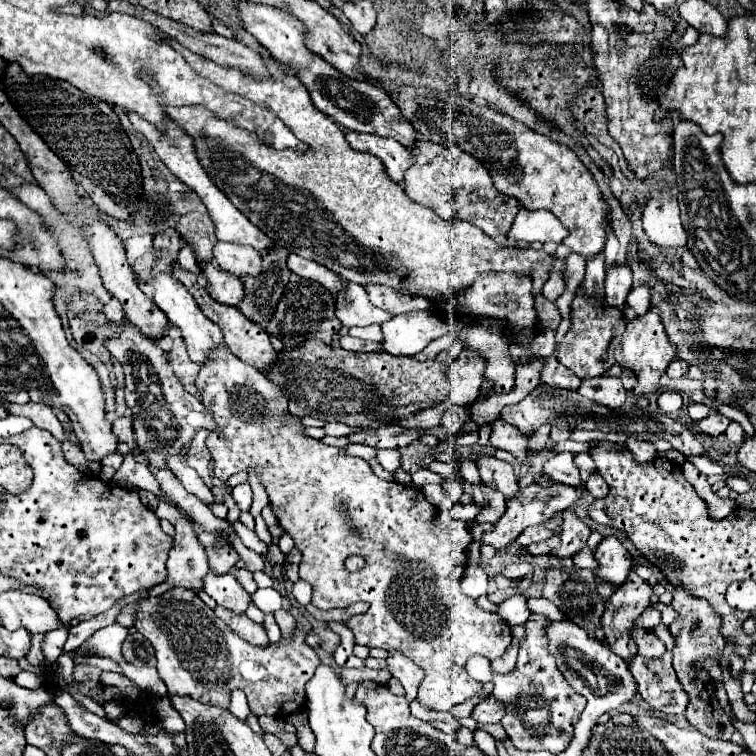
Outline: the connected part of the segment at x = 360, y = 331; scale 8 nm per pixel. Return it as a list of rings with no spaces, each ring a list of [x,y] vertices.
[[[378,324],[364,326],[364,328],[350,328],[348,334],[352,334],[354,338],[364,338],[364,340],[374,340],[374,342],[382,340],[382,332],[380,332]]]

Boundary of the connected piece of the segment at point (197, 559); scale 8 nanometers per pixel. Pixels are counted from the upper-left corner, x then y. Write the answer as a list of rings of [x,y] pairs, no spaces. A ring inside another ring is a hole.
[[[158,498],[156,516],[158,518],[168,518],[174,524],[174,528],[176,528],[176,536],[174,536],[174,546],[172,546],[168,562],[166,562],[168,580],[164,584],[160,584],[160,586],[154,586],[150,590],[150,596],[160,596],[160,594],[164,594],[166,590],[170,590],[174,586],[184,586],[184,588],[190,588],[190,590],[200,590],[202,588],[202,578],[208,574],[210,566],[208,566],[208,558],[206,558],[206,548],[200,544],[200,540],[198,540],[198,536],[194,532],[194,522],[188,520],[178,508],[174,508],[172,504],[168,504],[162,498]]]

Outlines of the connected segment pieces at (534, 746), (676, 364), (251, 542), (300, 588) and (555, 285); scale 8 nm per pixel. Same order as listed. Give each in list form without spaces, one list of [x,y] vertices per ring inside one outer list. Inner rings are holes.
[[[530,614],[530,618],[520,624],[524,628],[524,636],[518,638],[518,660],[512,672],[494,672],[486,656],[472,656],[466,670],[474,680],[490,682],[494,686],[492,696],[506,706],[502,726],[518,750],[550,750],[558,754],[568,748],[574,736],[574,724],[580,718],[586,700],[570,688],[560,674],[554,656],[548,652],[548,624],[550,618],[544,614]]]
[[[674,358],[674,360],[670,362],[668,370],[666,370],[666,374],[668,374],[670,378],[678,378],[678,376],[684,376],[686,372],[688,372],[688,362],[684,362],[684,360],[680,360],[680,358]]]
[[[236,522],[236,524],[232,524],[234,526],[234,530],[236,530],[236,534],[240,536],[240,540],[250,548],[250,550],[254,550],[254,552],[258,552],[260,556],[262,554],[266,554],[268,552],[268,546],[256,536],[256,532],[254,530],[248,530],[242,522]]]
[[[300,580],[300,582],[296,582],[296,584],[294,584],[292,594],[294,594],[294,598],[296,598],[301,605],[306,606],[311,602],[312,587],[308,582]]]
[[[560,280],[558,282],[546,282],[542,288],[542,294],[546,300],[554,302],[562,294],[562,290],[564,290],[564,282],[560,282]]]

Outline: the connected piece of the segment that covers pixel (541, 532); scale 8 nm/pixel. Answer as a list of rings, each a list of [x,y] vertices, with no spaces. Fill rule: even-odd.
[[[532,526],[532,528],[526,528],[524,532],[520,532],[518,536],[518,544],[522,548],[526,548],[528,544],[534,544],[534,542],[542,542],[542,540],[548,540],[552,534],[552,530],[548,530],[546,526]]]

